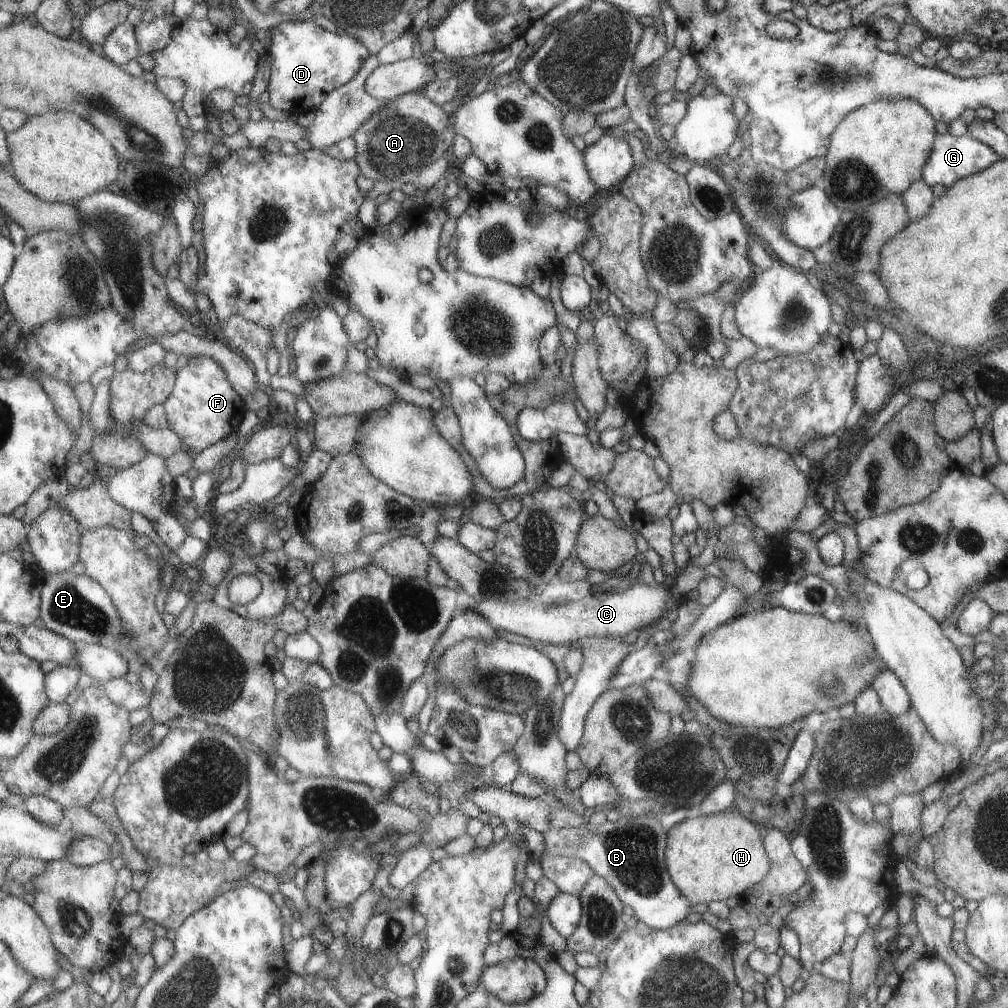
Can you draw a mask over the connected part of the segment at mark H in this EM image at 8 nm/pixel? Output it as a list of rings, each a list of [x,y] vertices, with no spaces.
[[[721,811],[715,814],[685,818],[666,831],[664,863],[667,874],[676,890],[690,904],[709,904],[740,897],[750,886],[767,874],[769,859],[763,850],[761,836],[753,820],[747,820],[737,811]]]

